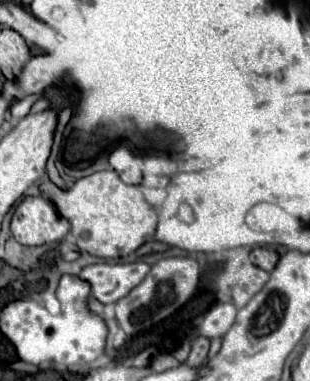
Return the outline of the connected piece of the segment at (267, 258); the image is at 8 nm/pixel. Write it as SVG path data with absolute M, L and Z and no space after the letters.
M253 248L251 254L249 254L251 262L267 272L271 272L279 260L279 256L273 252L273 250L267 250L267 248Z

